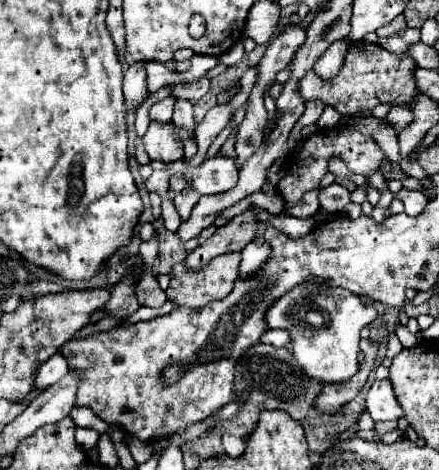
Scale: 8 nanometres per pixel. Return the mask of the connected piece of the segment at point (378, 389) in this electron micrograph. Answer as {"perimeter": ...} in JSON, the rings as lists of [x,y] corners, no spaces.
{"perimeter":[[[376,380],[372,388],[368,390],[366,396],[366,408],[374,422],[384,422],[384,420],[396,420],[404,416],[402,408],[396,402],[396,396],[392,392],[390,380]]]}

